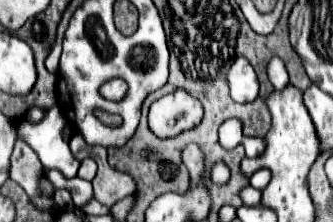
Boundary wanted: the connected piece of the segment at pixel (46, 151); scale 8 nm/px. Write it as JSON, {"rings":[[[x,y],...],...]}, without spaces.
{"rings":[[[59,105],[45,111],[43,121],[19,123],[19,137],[37,153],[39,161],[45,169],[57,169],[65,173],[65,177],[75,177],[79,169],[79,161],[69,153],[69,145],[61,136],[67,123]]]}

